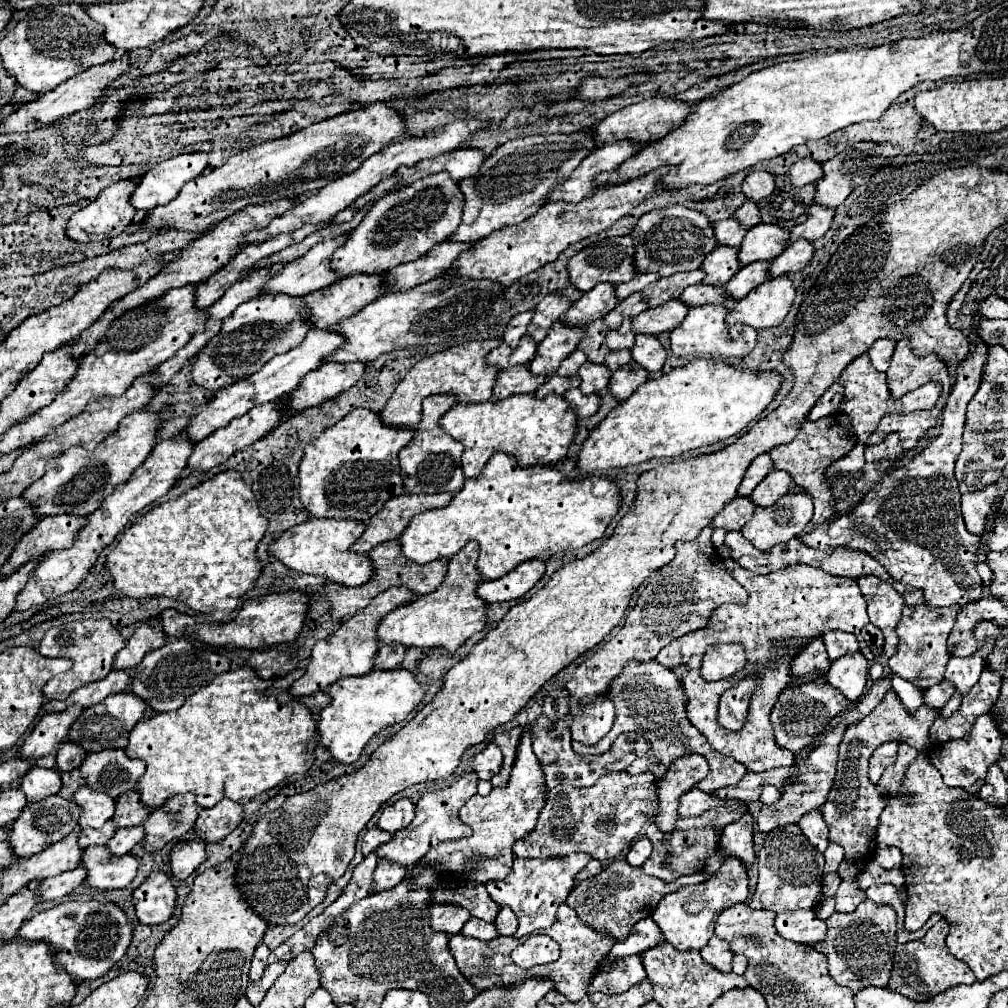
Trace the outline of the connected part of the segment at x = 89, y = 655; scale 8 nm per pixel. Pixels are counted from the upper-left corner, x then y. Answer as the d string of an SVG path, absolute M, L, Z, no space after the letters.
M100 619L100 621L70 621L58 627L52 627L46 631L44 639L40 641L38 653L44 657L66 657L72 661L72 669L66 673L60 673L56 677L52 677L46 685L44 685L44 697L48 701L52 699L60 699L64 701L72 691L76 691L82 685L88 685L92 681L100 681L104 679L110 671L112 671L112 663L114 663L114 655L124 647L124 639L122 635L112 627L112 623L108 619Z

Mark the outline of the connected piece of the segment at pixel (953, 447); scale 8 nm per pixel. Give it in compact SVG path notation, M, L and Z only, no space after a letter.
M978 341L976 351L972 351L964 363L960 363L956 385L952 387L942 413L940 435L932 437L928 447L914 455L914 459L894 469L852 511L834 517L830 523L826 521L802 535L802 543L822 551L830 551L834 547L866 551L878 563L882 563L896 581L924 589L924 599L930 607L954 603L964 605L982 597L982 579L974 569L980 537L972 535L964 527L954 463L962 447L966 405L980 387L986 355L986 345Z

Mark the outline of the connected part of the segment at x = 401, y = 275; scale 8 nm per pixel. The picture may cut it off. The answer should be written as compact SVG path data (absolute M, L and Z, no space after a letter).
M446 239L444 243L432 247L428 255L422 255L412 263L404 263L404 267L394 267L392 271L388 271L388 283L396 291L404 291L440 277L444 275L444 271L448 271L448 267L452 267L460 253L468 251L470 247L472 243L456 243L452 239Z

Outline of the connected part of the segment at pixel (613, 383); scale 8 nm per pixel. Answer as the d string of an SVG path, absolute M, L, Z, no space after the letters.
M630 361L628 365L612 373L608 389L616 401L626 401L646 381L648 381L648 371L644 371L640 365L634 365Z

